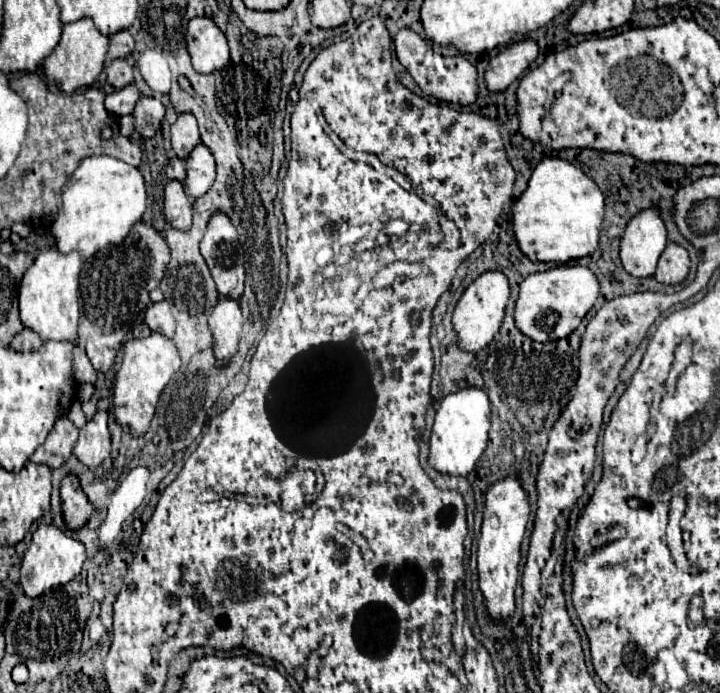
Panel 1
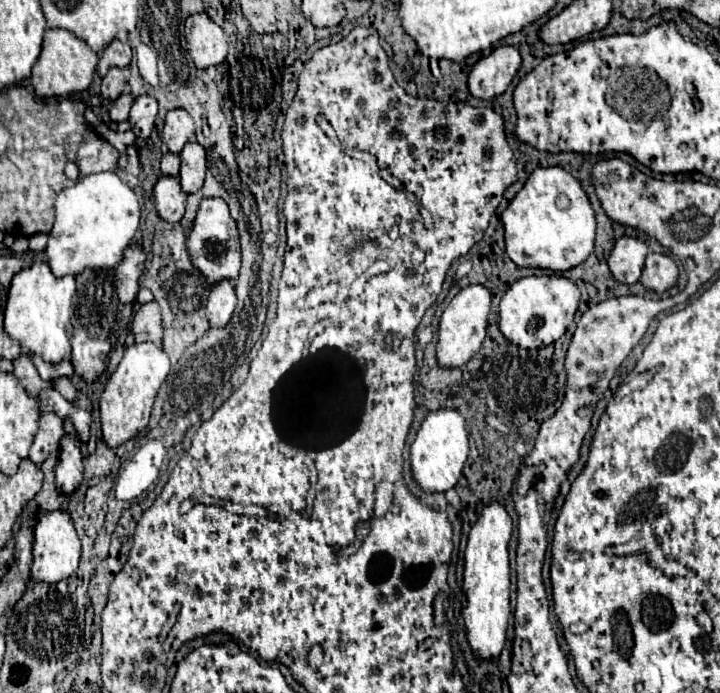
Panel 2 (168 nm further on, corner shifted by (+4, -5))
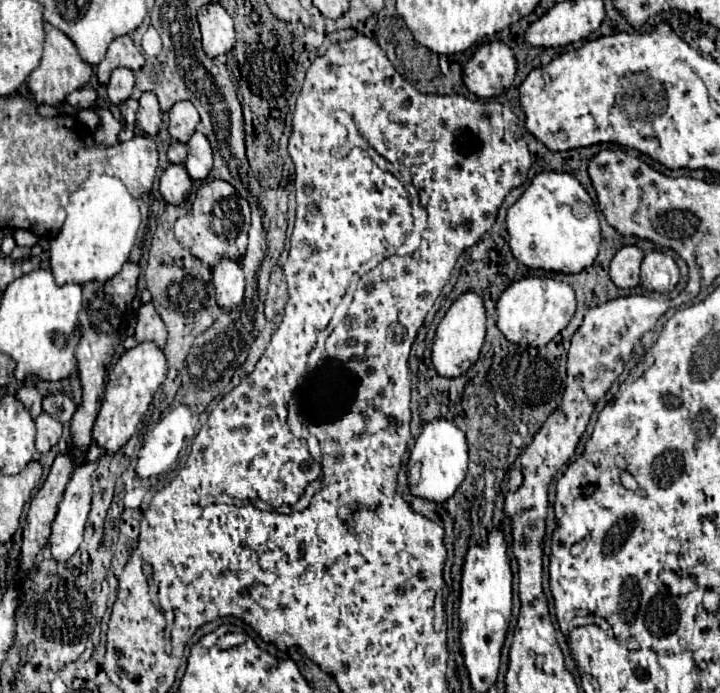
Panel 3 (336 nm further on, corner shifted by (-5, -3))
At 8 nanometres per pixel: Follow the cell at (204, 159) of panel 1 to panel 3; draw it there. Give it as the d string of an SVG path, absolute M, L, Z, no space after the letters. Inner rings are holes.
M195 132L187 142L189 156L185 160L185 168L193 180L205 180L213 166L213 152L205 134Z

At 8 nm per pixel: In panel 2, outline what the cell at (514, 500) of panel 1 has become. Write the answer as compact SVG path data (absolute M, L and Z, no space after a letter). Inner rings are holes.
M502 502L484 506L478 522L472 526L464 554L464 620L470 648L482 658L496 658L506 642L510 616L510 562L508 542L512 538L512 518Z

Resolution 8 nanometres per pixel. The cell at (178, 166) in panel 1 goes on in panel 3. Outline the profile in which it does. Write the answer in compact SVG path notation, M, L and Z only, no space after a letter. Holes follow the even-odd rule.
M171 142L167 156L169 156L171 164L183 164L185 158L187 158L187 146L181 144L181 142Z

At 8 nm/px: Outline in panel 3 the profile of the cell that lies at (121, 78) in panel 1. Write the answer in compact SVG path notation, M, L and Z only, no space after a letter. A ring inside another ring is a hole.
M117 68L113 74L111 74L111 80L107 84L107 92L109 92L109 100L113 104L121 104L125 102L131 92L133 92L133 86L135 86L135 76L131 70L127 68Z

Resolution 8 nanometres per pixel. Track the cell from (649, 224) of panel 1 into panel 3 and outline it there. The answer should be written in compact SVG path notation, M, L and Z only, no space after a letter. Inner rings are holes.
M623 246L611 260L609 276L617 288L635 288L639 284L639 266L643 250L637 246Z

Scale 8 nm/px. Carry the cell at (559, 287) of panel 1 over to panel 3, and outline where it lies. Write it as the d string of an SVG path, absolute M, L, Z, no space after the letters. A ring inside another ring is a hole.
M539 276L521 278L521 280L513 282L509 288L505 288L497 300L497 328L513 344L527 344L529 346L531 342L535 342L535 346L545 346L569 324L573 314L575 314L575 292L571 290L569 284L557 282L553 278L539 278Z

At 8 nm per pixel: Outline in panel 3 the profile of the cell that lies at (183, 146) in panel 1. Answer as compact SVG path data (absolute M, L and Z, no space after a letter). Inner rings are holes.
M189 100L173 104L173 108L169 110L169 134L171 134L171 138L185 144L193 136L197 122L199 122L199 112Z

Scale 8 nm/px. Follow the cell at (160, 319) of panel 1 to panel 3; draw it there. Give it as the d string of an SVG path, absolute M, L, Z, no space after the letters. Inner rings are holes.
M151 302L141 304L141 310L139 310L139 316L137 316L137 326L135 326L135 340L137 342L151 340L159 348L165 346L167 328L165 328L161 316L157 314L157 310L155 310L155 306Z

